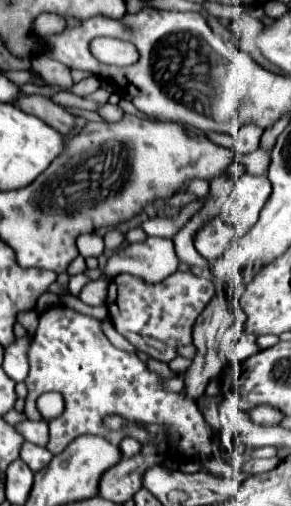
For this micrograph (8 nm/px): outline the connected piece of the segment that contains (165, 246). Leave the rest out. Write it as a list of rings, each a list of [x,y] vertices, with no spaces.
[[[147,237],[141,243],[131,243],[125,249],[117,249],[105,263],[103,273],[115,277],[119,273],[129,273],[143,279],[149,285],[161,283],[165,277],[177,271],[179,259],[173,249],[171,239]]]

